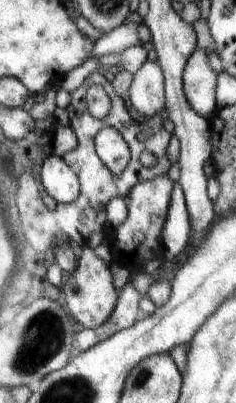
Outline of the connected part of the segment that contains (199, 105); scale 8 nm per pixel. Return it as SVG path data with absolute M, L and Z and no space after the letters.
M195 49L185 65L182 79L189 104L197 114L209 120L217 109L218 73L209 65L205 49Z

